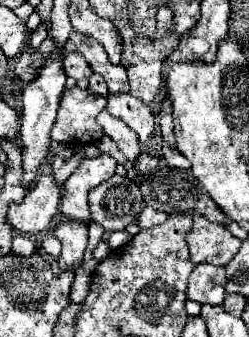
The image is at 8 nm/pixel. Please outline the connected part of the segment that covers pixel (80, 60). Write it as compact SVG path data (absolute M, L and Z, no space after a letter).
M77 52L65 56L65 74L75 78L75 80L83 80L83 78L89 78L93 72L89 68L89 64L85 62L85 58Z

